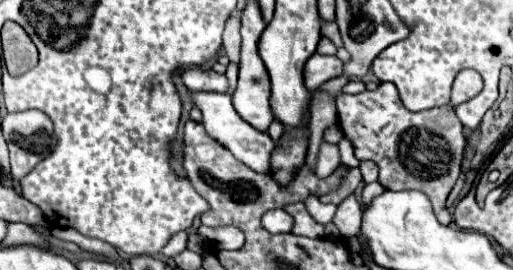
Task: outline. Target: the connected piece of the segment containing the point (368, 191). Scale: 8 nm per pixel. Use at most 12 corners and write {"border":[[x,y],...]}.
{"border":[[379,182],[365,184],[363,204],[371,204],[385,188]]}

